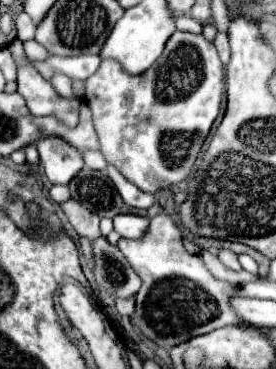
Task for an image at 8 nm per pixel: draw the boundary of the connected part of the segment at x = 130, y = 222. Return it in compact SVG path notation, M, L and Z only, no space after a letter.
M117 215L113 219L115 223L115 231L125 237L125 239L137 239L145 233L149 219L147 217L139 217L139 215Z

